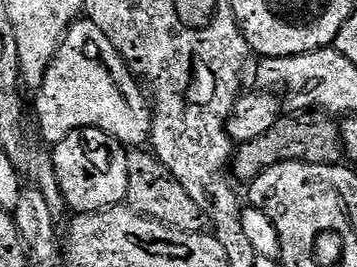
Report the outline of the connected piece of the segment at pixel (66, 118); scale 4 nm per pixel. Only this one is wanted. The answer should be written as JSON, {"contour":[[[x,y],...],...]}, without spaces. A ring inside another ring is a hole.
{"contour":[[[86,17],[76,19],[67,30],[67,35],[45,73],[45,81],[37,88],[36,95],[39,96],[35,99],[35,115],[39,118],[39,131],[43,134],[41,139],[44,144],[57,144],[79,127],[103,130],[131,149],[142,148],[151,138],[152,104],[140,80],[127,67],[126,61],[114,48],[112,41]]]}

